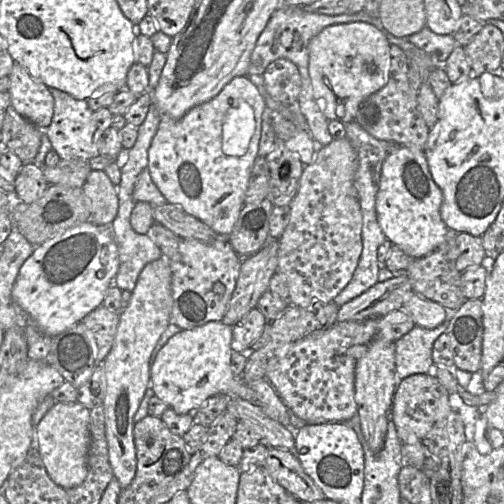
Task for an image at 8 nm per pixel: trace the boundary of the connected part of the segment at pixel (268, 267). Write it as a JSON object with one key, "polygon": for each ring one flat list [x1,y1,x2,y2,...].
{"polygon":[[269,239,260,251,243,258,236,288,221,320,224,324,234,326,250,310,257,309,260,297,268,291,270,280,276,273,278,249,278,239]]}

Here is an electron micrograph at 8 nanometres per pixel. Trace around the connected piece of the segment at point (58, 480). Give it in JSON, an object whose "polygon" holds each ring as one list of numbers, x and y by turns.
{"polygon":[[55,402,35,428,38,450,50,478,60,487,79,486,88,474,90,409,79,403]]}

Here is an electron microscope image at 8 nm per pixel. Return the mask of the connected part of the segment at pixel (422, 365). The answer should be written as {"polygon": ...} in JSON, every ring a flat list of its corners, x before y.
{"polygon":[[447,310,447,316,439,326,427,329,415,326,395,343,397,386,406,377,415,374,429,374,435,363,433,345,439,336,447,331,455,311]]}

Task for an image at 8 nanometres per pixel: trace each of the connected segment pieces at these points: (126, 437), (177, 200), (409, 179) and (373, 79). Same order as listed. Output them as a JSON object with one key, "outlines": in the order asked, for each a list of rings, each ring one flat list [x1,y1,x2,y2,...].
{"outlines":[[[160,257,143,268,129,303,119,313,119,322,111,350,100,363,103,365,106,377,103,405,109,462,114,478,122,489,132,482,136,472,134,416,146,390,150,387,153,350,171,324,173,306,171,283,170,261,165,257]],[[235,76,214,98,190,109,182,118,161,116,148,150,151,178,169,203,180,206,221,236,229,236,238,220,249,178,258,157,266,102,248,76]],[[401,146,388,154,382,165,376,211,380,227,393,245,400,247,407,255,416,259,428,255,444,243,448,238,449,228,440,215,442,201,443,194,431,176,425,150]],[[366,22,325,27,309,43,309,76,316,104,329,120,355,121,360,103,383,88,389,78,390,42,377,27]]]}

